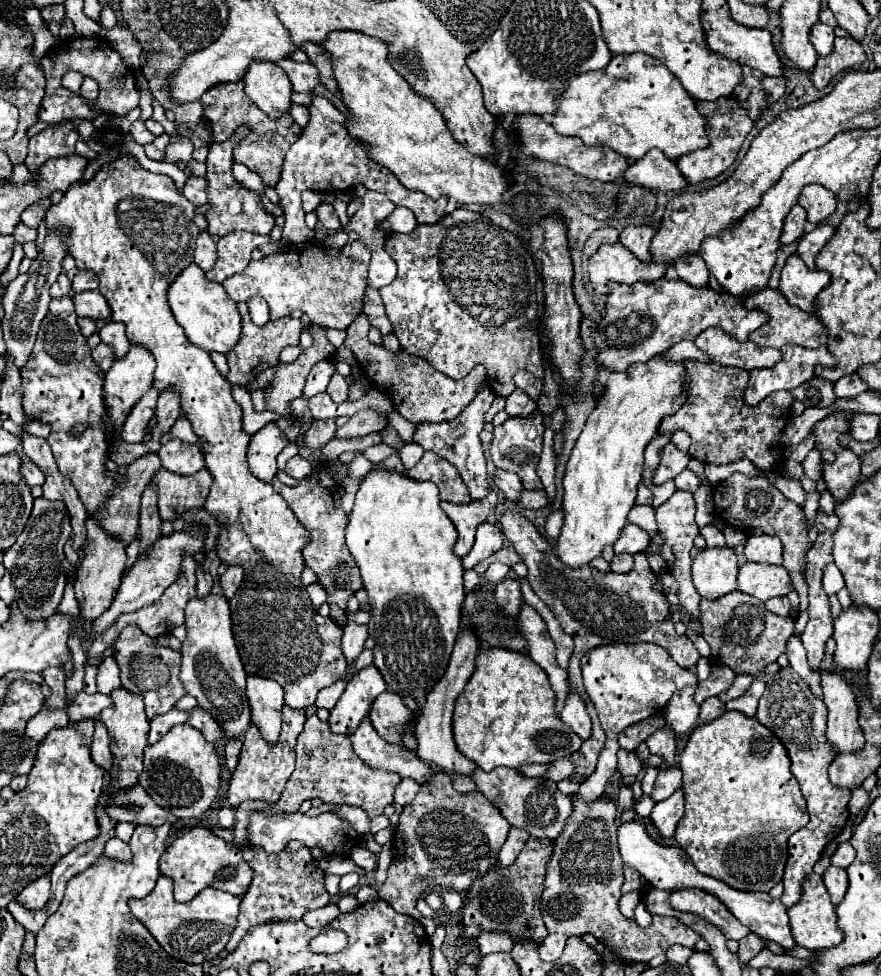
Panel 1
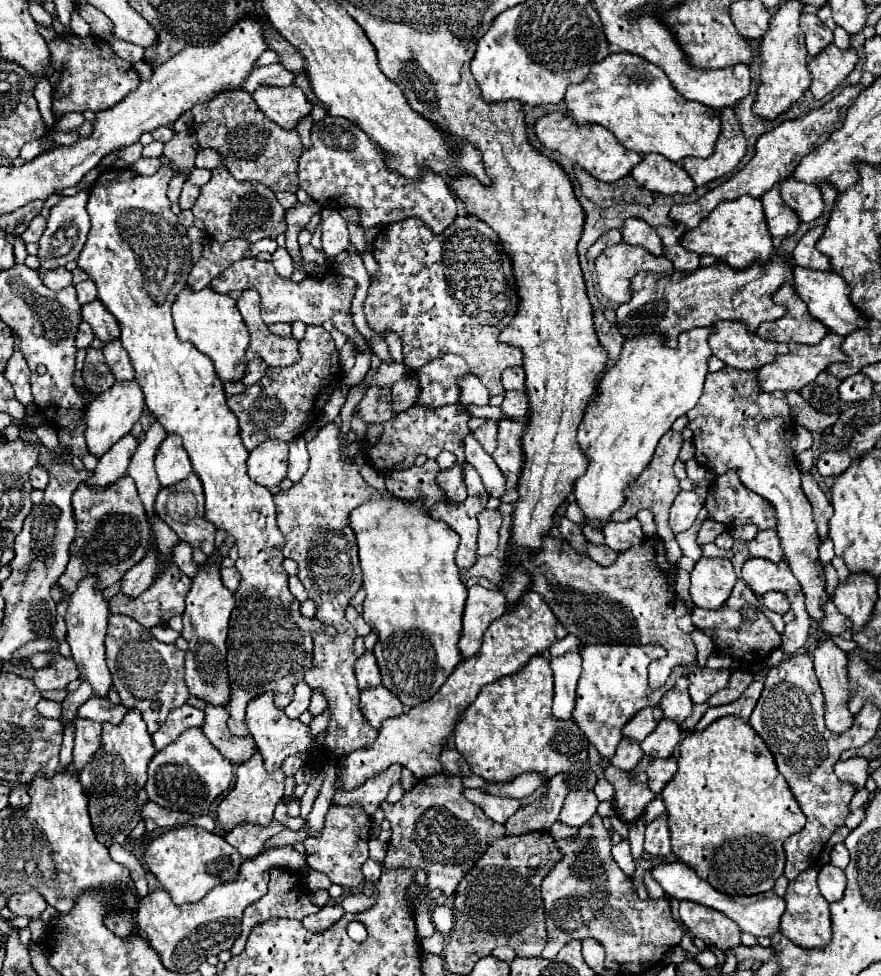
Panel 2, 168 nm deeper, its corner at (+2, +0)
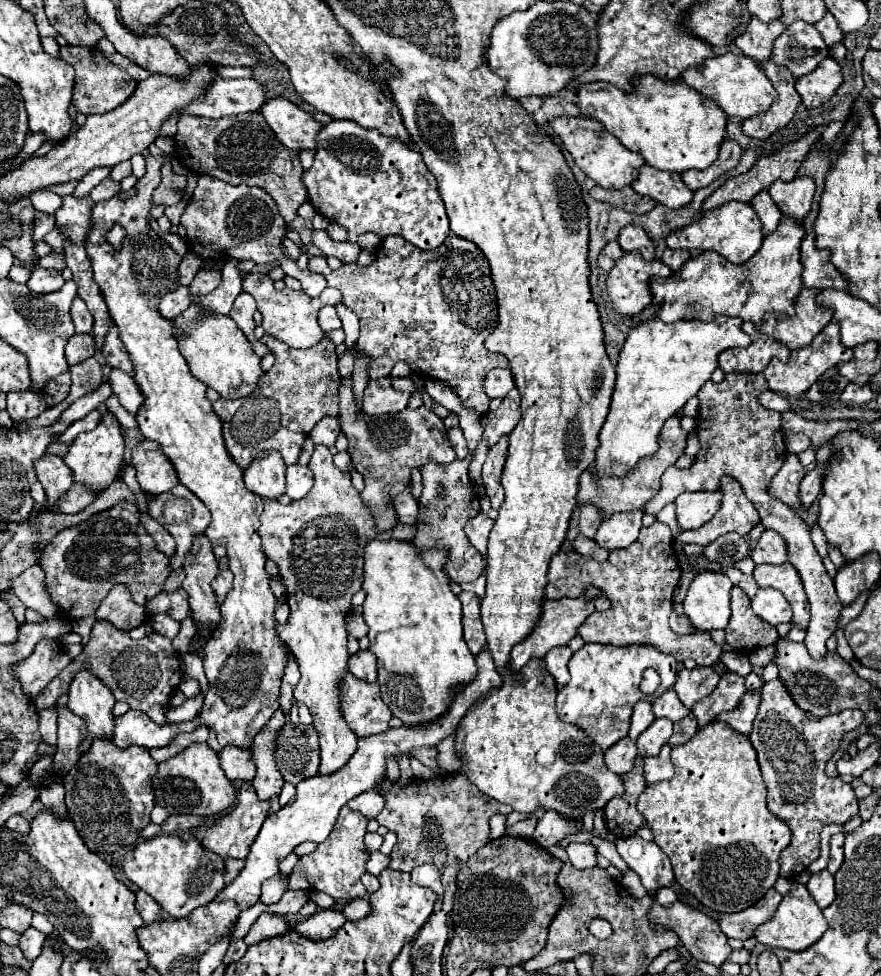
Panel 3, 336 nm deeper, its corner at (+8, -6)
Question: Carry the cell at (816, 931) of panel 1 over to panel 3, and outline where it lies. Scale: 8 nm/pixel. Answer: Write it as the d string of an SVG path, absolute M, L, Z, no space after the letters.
M794 882L790 892L782 898L774 918L770 922L764 922L762 926L758 926L754 938L770 948L786 948L786 950L806 950L808 946L812 946L814 942L818 942L822 938L822 934L828 930L828 922L822 916L822 910L818 908L818 904L814 902L814 898L810 896L810 892L806 890L804 884Z

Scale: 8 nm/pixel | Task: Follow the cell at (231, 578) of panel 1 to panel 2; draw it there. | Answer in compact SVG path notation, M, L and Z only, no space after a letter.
M232 566L232 568L222 568L220 570L220 576L222 576L222 584L230 590L230 592L234 592L236 588L238 588L238 582L240 582L240 574L238 574L238 570Z

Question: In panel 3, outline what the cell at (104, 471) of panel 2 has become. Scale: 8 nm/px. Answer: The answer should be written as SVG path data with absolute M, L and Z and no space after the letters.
M74 484L70 486L70 490L62 496L62 502L58 504L58 512L62 514L76 514L80 510L84 510L98 494L90 492L86 486L80 486L80 484Z

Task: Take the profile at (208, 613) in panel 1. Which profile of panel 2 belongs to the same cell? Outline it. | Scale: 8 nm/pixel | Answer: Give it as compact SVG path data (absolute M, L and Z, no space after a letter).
M222 544L218 554L212 554L206 564L208 570L200 568L200 572L192 580L192 588L186 596L186 610L182 614L184 618L184 630L182 636L188 640L186 650L186 672L184 682L192 696L206 700L212 706L228 706L228 696L232 694L228 688L228 668L224 668L226 660L226 634L228 634L228 620L230 612L234 608L234 594L224 588L220 582L220 572L216 566L218 556L226 556L228 546Z

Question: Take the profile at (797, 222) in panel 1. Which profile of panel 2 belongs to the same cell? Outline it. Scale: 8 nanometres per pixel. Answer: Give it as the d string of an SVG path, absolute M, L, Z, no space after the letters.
M774 186L772 190L768 190L762 198L764 204L764 212L766 212L766 220L768 220L768 228L770 234L774 238L788 238L794 236L794 232L800 226L800 218L796 216L796 212L792 208L788 208L784 204L784 200L780 198L778 188Z

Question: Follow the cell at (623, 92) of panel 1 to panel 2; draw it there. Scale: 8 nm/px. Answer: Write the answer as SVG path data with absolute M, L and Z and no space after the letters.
M610 54L594 66L594 74L588 74L582 84L568 88L564 102L574 124L600 124L608 128L626 150L642 156L658 152L672 162L680 162L686 156L708 158L720 134L718 112L714 116L712 108L680 96L662 68L636 54Z

